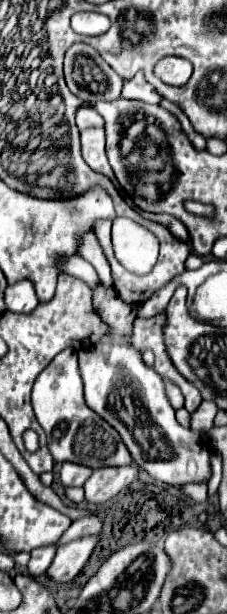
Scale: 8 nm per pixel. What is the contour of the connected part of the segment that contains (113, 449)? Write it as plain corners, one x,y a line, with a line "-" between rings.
72,348
62,350
40,372
32,388
32,406
38,424
48,436
48,450
56,462
76,462
94,470
104,466
132,464
120,436
116,442
116,430
86,406
82,396
82,378
78,372
78,356

